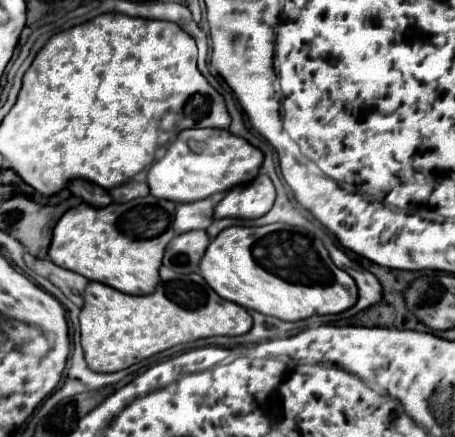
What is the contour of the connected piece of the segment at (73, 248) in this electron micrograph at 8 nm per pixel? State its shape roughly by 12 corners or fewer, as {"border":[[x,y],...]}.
{"border":[[154,196],[58,220],[54,264],[150,294],[174,238]]}

